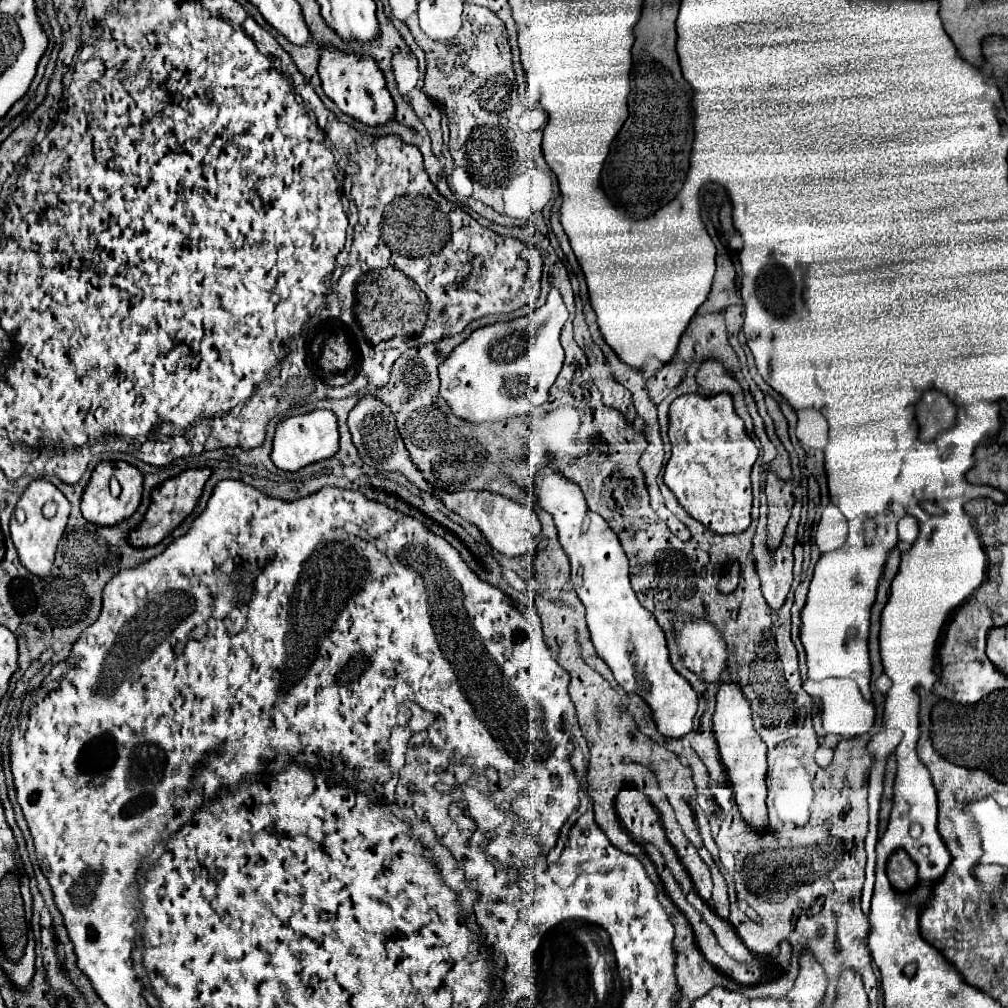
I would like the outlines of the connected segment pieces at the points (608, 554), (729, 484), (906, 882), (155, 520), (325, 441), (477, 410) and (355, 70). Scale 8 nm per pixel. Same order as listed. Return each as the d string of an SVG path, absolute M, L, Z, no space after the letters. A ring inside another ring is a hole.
M523 453L513 461L501 461L499 471L509 479L509 483L522 491L528 491L534 479L539 507L553 517L559 543L571 561L571 579L577 597L587 609L587 625L597 655L609 665L615 681L627 693L637 693L647 701L659 733L665 737L687 735L697 713L697 695L687 679L673 669L665 633L655 621L653 613L643 609L643 605L637 601L635 591L629 585L629 561L617 535L609 529L603 517L587 507L579 485L551 469L551 459L547 455L539 455L529 461L529 455Z
M699 393L681 395L671 403L669 409L669 439L671 439L671 459L665 467L665 485L673 491L679 505L709 531L719 535L741 533L751 525L751 467L757 461L759 449L749 439L741 417L733 409L729 393L719 393L705 397Z
M897 849L889 857L886 874L897 891L909 891L918 884L917 866L903 849Z
M187 469L181 475L171 477L165 483L161 483L151 495L151 505L149 505L149 511L147 511L143 523L131 533L131 539L129 539L131 545L153 547L153 545L161 543L167 535L171 535L193 513L193 509L201 497L203 485L207 483L209 477L211 477L211 469Z
M311 411L307 415L297 415L291 419L285 419L279 423L279 435L275 431L273 439L273 453L271 459L279 469L285 471L299 471L305 465L319 463L325 459L331 459L339 451L339 431L337 431L337 415L333 411Z
M551 287L547 303L533 313L473 331L471 337L457 345L439 367L441 397L459 419L469 423L507 421L529 413L537 405L543 405L563 365L559 335L565 321L567 309L561 301L561 293L557 287ZM541 327L543 349L539 349L539 353L527 353L531 339Z
M333 49L321 51L319 75L325 95L349 117L357 119L367 127L385 125L395 117L395 103L387 91L387 83L373 59L361 59L355 55L345 55Z

